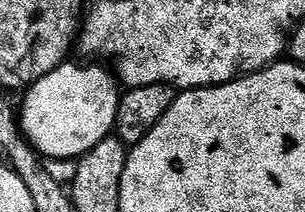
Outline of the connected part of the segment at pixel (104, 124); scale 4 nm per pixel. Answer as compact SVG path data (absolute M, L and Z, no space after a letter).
M88 64L92 65L60 65L29 85L23 94L24 110L18 113L20 128L41 158L79 159L115 130L122 96L117 78L109 70L108 74L103 64Z

